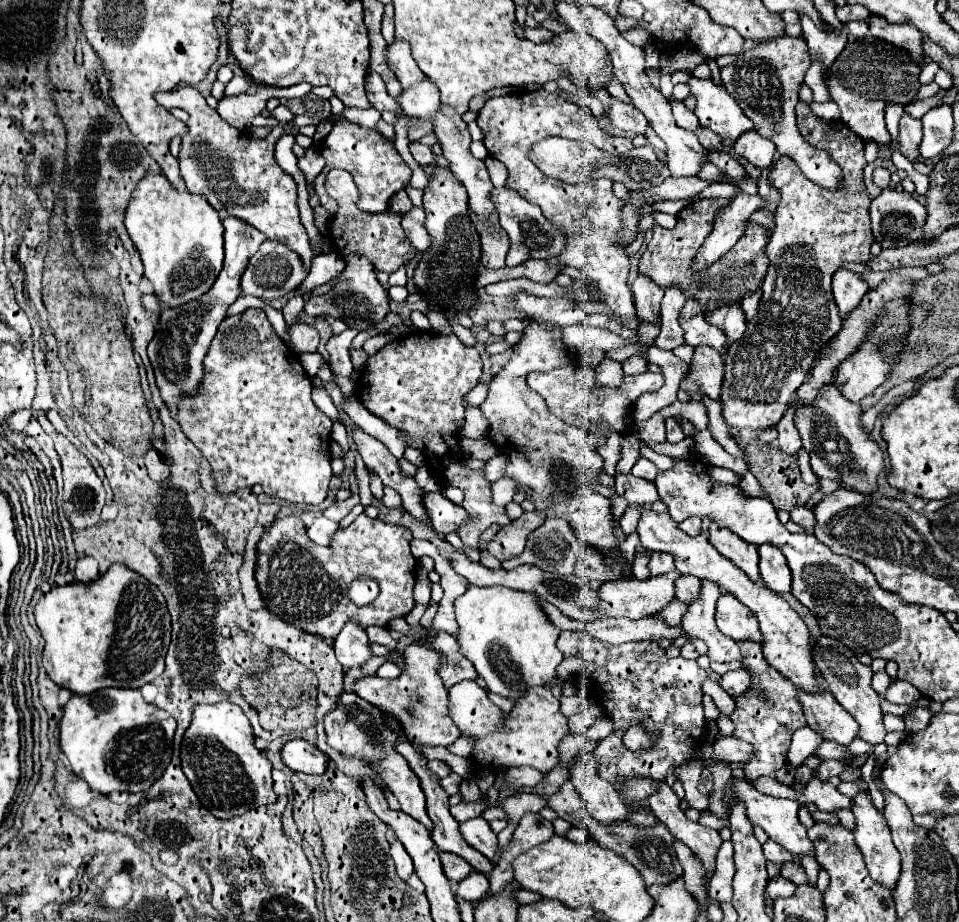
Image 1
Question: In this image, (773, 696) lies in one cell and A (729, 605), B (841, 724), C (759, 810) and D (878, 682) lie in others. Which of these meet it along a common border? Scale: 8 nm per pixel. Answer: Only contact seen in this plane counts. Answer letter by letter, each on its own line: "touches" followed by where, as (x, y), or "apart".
A: touches (751, 641)
B: touches (801, 708)
C: touches (748, 783)
D: apart

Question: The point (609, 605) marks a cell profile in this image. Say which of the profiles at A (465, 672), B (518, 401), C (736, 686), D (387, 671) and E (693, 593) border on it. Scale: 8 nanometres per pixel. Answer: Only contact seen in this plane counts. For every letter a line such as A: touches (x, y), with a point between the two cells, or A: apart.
A: apart
B: touches (623, 579)
C: apart
D: apart
E: touches (675, 586)

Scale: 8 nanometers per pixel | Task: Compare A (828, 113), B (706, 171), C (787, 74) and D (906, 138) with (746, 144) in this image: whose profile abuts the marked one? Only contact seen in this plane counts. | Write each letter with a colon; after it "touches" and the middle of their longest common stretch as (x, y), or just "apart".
A: apart
B: apart
C: touches (768, 139)
D: apart

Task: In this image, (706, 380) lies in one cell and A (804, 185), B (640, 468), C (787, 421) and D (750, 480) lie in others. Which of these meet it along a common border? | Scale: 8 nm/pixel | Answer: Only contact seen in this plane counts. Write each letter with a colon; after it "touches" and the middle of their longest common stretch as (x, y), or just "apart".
A: touches (722, 376)
B: apart
C: apart
D: apart

